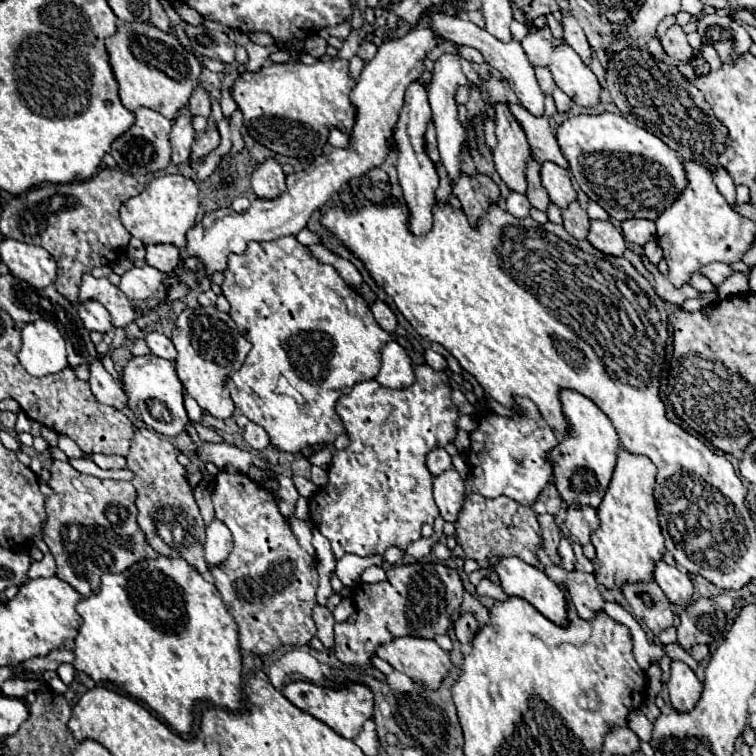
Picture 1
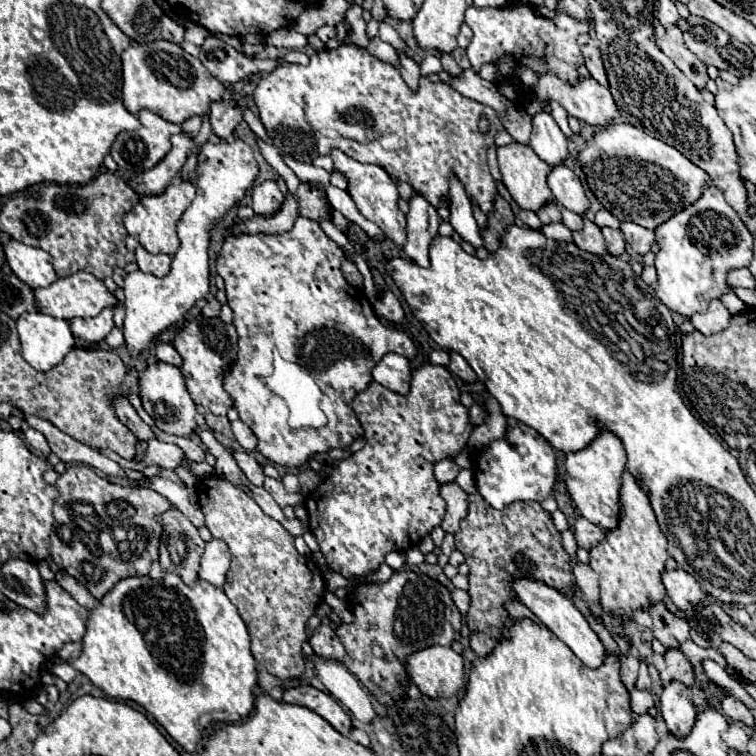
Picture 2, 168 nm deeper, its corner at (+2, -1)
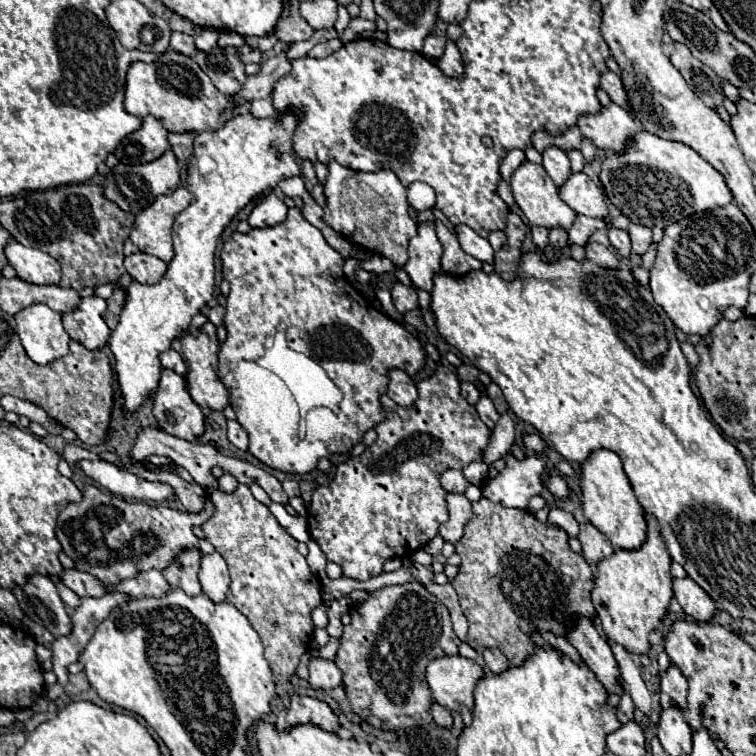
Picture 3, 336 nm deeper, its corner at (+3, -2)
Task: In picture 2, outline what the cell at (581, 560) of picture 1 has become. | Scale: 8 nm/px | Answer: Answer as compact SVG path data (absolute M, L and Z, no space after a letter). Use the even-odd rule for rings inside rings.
M567 529L565 533L561 534L561 537L562 537L562 545L566 553L569 553L569 555L571 555L571 559L573 559L573 563L577 565L577 563L579 563L579 561L577 561L577 555L576 555L578 546L576 544L573 531L571 531L571 529Z

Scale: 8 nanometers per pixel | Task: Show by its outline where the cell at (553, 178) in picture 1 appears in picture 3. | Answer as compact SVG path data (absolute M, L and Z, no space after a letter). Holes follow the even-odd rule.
M582 172L570 174L570 178L558 188L558 196L574 212L590 218L604 218L608 212L600 188Z

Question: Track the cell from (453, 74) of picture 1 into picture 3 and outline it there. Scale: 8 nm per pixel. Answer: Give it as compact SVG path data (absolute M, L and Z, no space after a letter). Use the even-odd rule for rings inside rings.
M458 224L456 226L456 236L458 236L458 242L462 246L462 250L482 262L490 262L494 260L494 250L490 246L490 242L482 236L478 236L470 226L466 224Z

